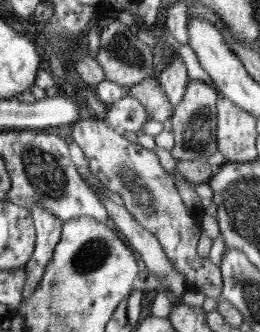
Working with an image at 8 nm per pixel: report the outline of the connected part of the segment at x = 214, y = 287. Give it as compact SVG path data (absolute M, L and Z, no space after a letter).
M94 116L81 117L72 124L72 133L74 143L78 143L88 158L92 175L100 179L104 187L121 196L124 209L160 242L166 257L174 261L176 271L186 277L189 288L199 290L208 298L219 299L223 294L222 267L212 263L209 257L198 257L196 245L200 229L188 213L176 178L168 174L168 167L158 161L154 150L128 141L123 133L116 132L103 119Z

